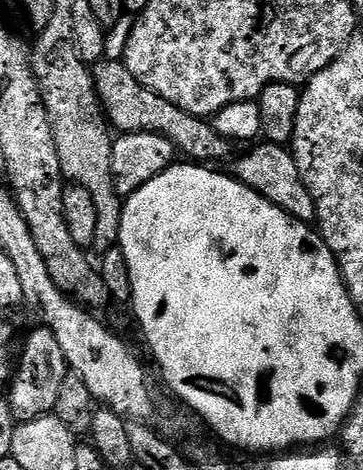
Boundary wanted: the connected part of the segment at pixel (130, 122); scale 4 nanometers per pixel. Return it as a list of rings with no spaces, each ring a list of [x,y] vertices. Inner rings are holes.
[[[109,61],[96,63],[92,72],[97,101],[101,103],[102,111],[114,131],[123,134],[155,132],[159,136],[167,136],[182,155],[189,157],[186,159],[197,164],[221,164],[217,162],[230,157],[231,142],[219,134],[212,121],[195,116],[191,112],[183,112],[183,108],[171,104],[171,100],[163,100],[163,96],[151,92],[151,88],[131,76],[124,61]]]

